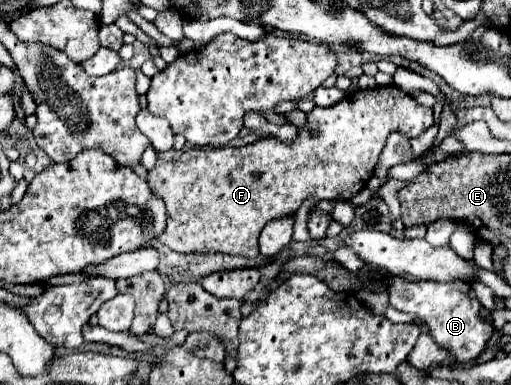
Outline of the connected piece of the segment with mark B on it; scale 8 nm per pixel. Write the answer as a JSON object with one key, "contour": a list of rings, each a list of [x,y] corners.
{"contour":[[[388,277],[386,283],[388,303],[404,313],[412,313],[422,317],[428,327],[430,335],[438,343],[440,349],[448,351],[450,357],[458,361],[472,361],[476,359],[486,343],[494,333],[494,323],[484,319],[480,309],[480,301],[470,283],[440,283],[440,281],[406,281],[402,277]]]}

